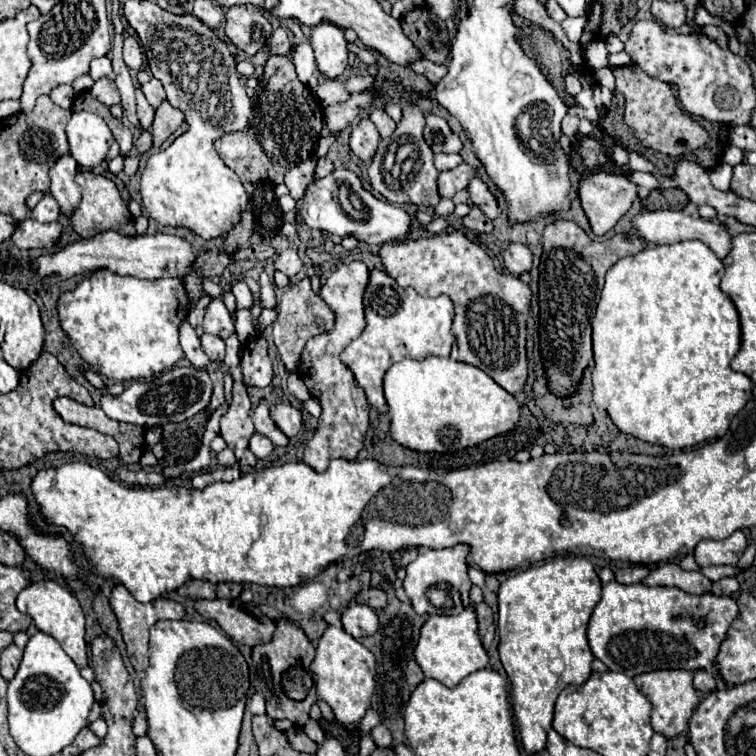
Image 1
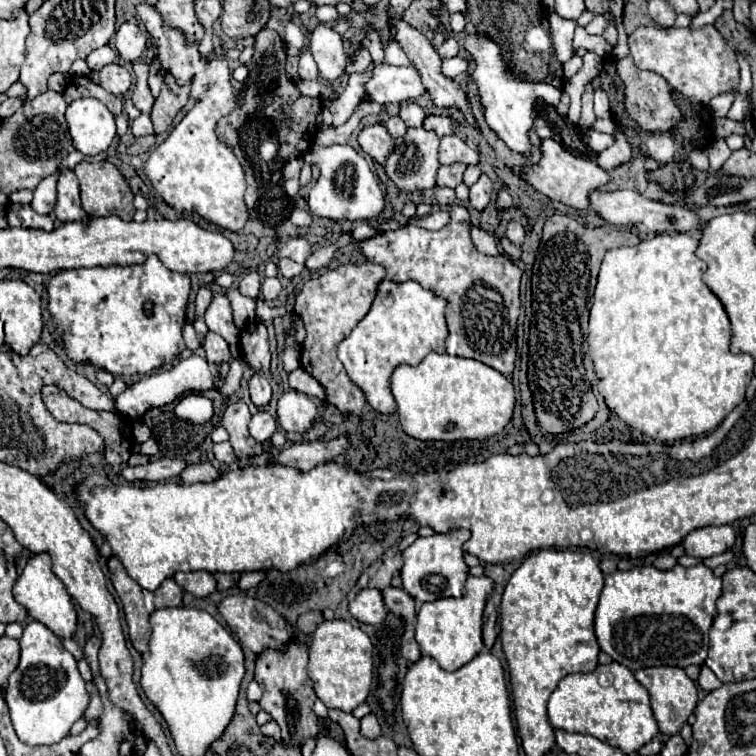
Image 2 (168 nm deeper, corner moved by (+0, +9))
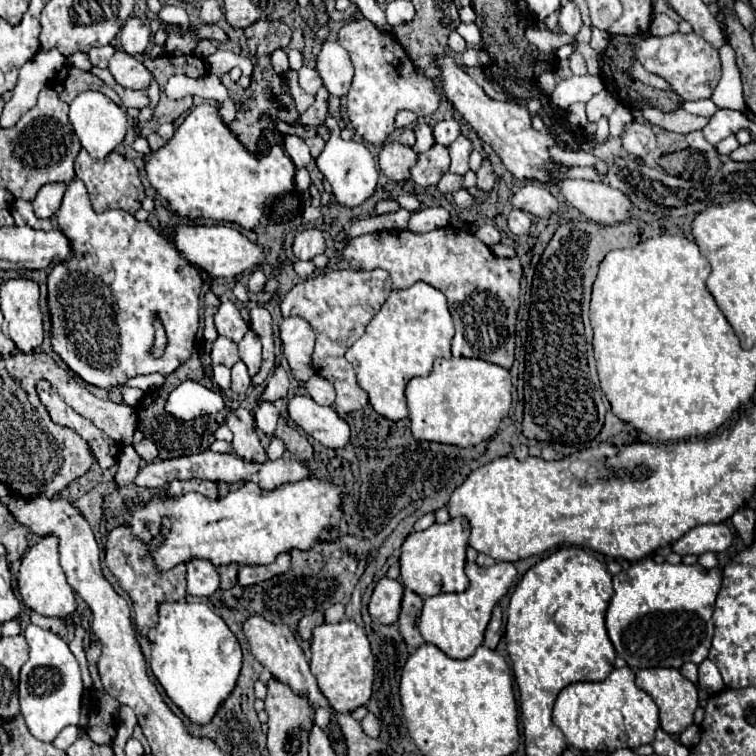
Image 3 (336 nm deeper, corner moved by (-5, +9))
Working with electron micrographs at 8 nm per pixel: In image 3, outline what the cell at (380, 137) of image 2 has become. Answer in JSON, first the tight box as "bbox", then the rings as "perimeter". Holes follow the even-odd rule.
{"bbox":[378,141,416,183],"perimeter":[[[398,141],[384,143],[378,155],[382,173],[398,183],[410,179],[410,167],[414,165],[414,159],[416,159],[416,153],[408,145],[402,145]]]}

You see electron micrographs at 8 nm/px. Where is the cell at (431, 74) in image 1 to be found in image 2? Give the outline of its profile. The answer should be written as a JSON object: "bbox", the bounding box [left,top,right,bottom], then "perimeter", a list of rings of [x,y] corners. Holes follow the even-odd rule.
{"bbox":[437,37,459,59],"perimeter":[[[449,37],[445,43],[443,43],[443,47],[439,47],[437,49],[439,51],[439,55],[445,59],[445,57],[455,57],[457,53],[459,53],[459,45],[457,45],[457,41],[453,39],[453,37]]]}

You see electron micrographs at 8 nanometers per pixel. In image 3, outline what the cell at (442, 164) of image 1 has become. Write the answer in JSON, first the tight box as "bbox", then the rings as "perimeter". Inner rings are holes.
{"bbox":[450,135,472,175],"perimeter":[[[460,135],[450,147],[450,157],[452,157],[452,165],[450,165],[450,173],[456,173],[456,175],[464,175],[470,167],[468,167],[468,159],[470,159],[470,153],[472,153],[472,143]]]}

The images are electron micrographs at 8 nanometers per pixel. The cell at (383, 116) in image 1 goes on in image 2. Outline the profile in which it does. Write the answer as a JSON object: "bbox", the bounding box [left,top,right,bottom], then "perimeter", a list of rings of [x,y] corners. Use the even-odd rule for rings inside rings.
{"bbox":[385,117,407,139],"perimeter":[[[387,117],[385,119],[385,127],[391,133],[391,137],[395,137],[395,139],[405,135],[405,131],[407,131],[407,125],[401,121],[401,117]]]}

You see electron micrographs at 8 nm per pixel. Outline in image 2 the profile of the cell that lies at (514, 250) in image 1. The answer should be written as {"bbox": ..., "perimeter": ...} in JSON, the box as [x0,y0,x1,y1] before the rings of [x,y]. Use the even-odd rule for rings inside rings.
{"bbox":[507,219,525,245],"perimeter":[[[511,219],[511,221],[507,223],[507,237],[509,237],[515,245],[521,245],[523,239],[525,239],[525,229],[523,229],[523,225],[521,225],[519,221]]]}

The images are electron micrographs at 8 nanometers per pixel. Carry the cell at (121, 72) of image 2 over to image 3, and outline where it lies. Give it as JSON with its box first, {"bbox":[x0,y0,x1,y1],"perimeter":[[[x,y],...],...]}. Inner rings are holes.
{"bbox":[108,51,152,89],"perimeter":[[[124,51],[114,53],[108,69],[110,69],[112,77],[116,79],[116,83],[122,85],[124,89],[148,89],[148,85],[152,81],[150,71],[136,57],[132,57]]]}

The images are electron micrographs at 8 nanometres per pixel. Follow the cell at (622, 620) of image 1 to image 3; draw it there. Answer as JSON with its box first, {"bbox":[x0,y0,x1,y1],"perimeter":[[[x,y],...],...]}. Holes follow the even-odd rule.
{"bbox":[606,559,722,667],"perimeter":[[[642,559],[614,575],[614,595],[606,611],[606,629],[616,653],[632,667],[674,667],[692,661],[700,665],[714,637],[712,611],[722,587],[720,569],[696,565],[672,565]]]}

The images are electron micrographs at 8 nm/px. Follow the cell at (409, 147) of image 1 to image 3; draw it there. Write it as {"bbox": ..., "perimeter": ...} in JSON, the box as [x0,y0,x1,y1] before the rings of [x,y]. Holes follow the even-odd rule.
{"bbox":[410,143,450,187],"perimeter":[[[434,143],[426,153],[418,155],[416,165],[410,169],[410,179],[420,187],[430,187],[440,181],[440,177],[450,167],[450,155],[444,145]]]}

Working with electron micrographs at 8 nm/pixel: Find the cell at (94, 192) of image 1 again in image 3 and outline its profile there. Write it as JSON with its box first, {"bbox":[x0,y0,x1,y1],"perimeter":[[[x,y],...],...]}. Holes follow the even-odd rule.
{"bbox":[74,149,144,215],"perimeter":[[[80,149],[74,163],[74,171],[76,171],[76,177],[86,185],[96,213],[102,213],[108,209],[124,209],[130,215],[134,215],[140,209],[140,203],[144,199],[144,187],[140,183],[138,169],[132,161],[118,155],[116,151],[112,151],[104,159],[92,159],[84,149]]]}

